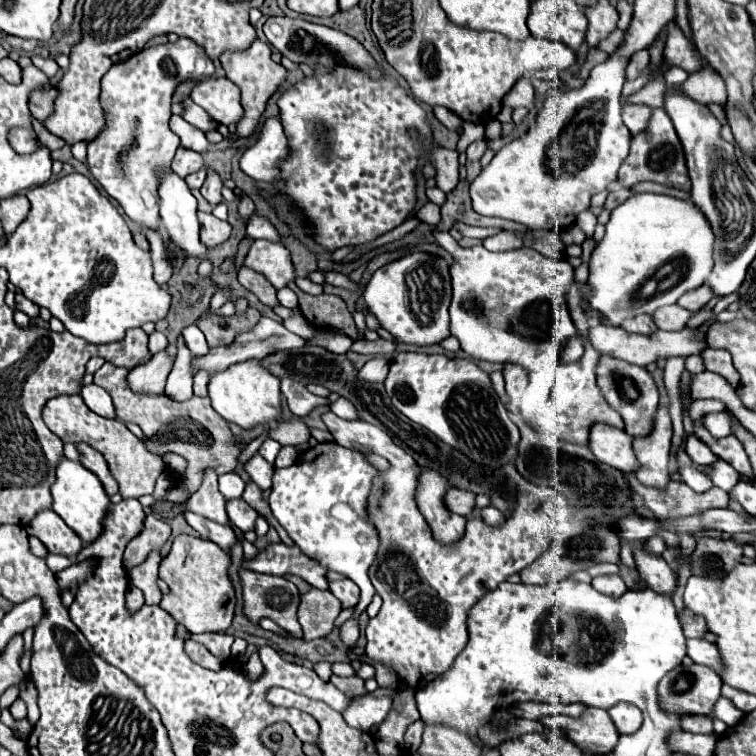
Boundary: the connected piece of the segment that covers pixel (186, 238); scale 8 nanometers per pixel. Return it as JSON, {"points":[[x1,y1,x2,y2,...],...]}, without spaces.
{"points":[[154,170,158,178,160,218,172,242,188,256,206,254,208,248,200,242,200,226,196,218,196,198,186,182,172,170]]}

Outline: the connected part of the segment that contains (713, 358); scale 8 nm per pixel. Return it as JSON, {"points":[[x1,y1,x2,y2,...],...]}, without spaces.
{"points":[[708,348,706,352,700,354,704,360,704,366,708,372,718,373,723,376,733,389,736,389,740,376,734,368,730,352,726,350,712,350]]}

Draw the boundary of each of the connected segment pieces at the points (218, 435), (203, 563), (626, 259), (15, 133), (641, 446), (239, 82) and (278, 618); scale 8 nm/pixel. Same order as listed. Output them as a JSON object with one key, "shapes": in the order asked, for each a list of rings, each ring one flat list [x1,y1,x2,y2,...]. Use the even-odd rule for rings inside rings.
{"shapes":[[[106,362,100,370,94,372,94,384,102,386,106,392,112,394,118,420,122,422,130,420,142,428,144,432,142,442,152,450,152,454,162,458,164,454,174,452,186,458,188,466,184,476,172,474,174,488,184,488,188,492,186,500,194,494,194,490,198,490,206,466,212,466,218,474,232,472,238,466,238,456,244,450,244,446,234,444,234,430,230,428,228,422,224,422,224,418,218,418,218,414,214,414,214,408,210,406,210,398,194,396,188,402,174,402,172,398,166,398,166,394,130,392,128,374,130,368,118,368]],[[178,536,170,554,160,562,158,576,168,584,170,592,162,596,160,606,172,614,190,634,226,632,234,616,234,588,228,580,228,554,210,540,194,536]],[[636,194,622,202,616,210,612,210,612,216,606,224,606,234,590,256,588,306,604,316,602,324,620,326,626,318,638,314,654,314,654,310,662,306,676,304,676,300,684,292,704,284,706,276,714,266,712,246,712,228,690,200,660,194],[674,260,684,260,688,268,682,280,674,288,658,296,652,296,648,300,636,300,636,292,640,290,640,286,648,278,652,278,656,270]],[[10,130,8,134,10,138,10,146,18,152,18,154,30,154,36,150,36,142,38,142,38,134,34,130]],[[658,406,658,414,654,416,654,434,650,434,650,438,634,438,634,442,632,442,636,460,640,464,634,474,640,480,640,484,656,486,656,488,664,488,668,484,668,480,670,480,670,474,668,474,670,440,672,440,672,420,670,420,668,408,666,406]],[[254,40,254,42,250,44,250,48,240,50,240,52,230,52,230,50,228,50,226,54,222,54,220,62,222,62,222,68,226,70,226,76,242,90,242,100,240,100,240,104,242,104,242,108,244,108,244,116,242,116,240,122,236,124,236,132,230,134,228,138,230,138,230,140,246,138,246,136,250,136,252,130,256,128,258,118,260,118,260,114,264,112,268,98,270,98,270,96,278,90,278,86,284,82,284,78,286,78,286,68,270,58,270,46,268,46,266,42,262,42,262,40]],[[238,570,238,576,242,582,242,596,244,596,244,610,242,612,252,624,258,624,262,618,270,618,278,626,282,626,290,636,294,636,294,638,302,636,300,624,296,620,300,592,292,582,288,582,282,576,270,576,270,574,260,574,260,572,252,572,252,570]]]}

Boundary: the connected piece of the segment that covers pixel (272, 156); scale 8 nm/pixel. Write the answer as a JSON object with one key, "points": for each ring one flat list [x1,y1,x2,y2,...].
{"points":[[278,118,262,124,258,140,240,156,240,170,260,182,272,182,278,176,278,160,288,152,286,136]]}

